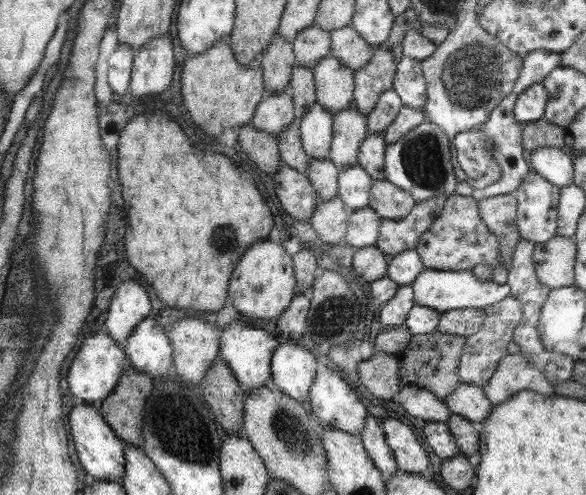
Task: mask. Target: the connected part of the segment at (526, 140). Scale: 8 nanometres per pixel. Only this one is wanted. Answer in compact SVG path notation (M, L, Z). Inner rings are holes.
M544 117L537 121L524 123L521 132L522 146L526 153L539 147L565 148L565 132L563 127L551 124Z

